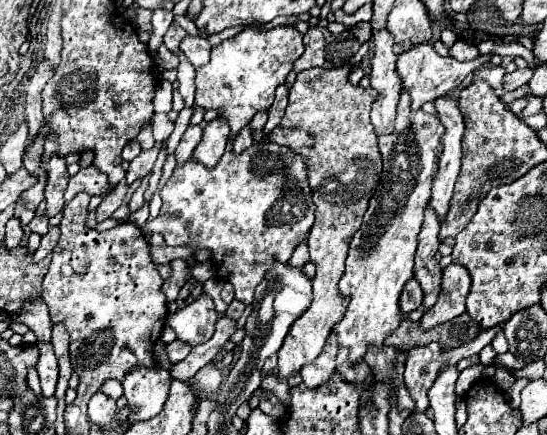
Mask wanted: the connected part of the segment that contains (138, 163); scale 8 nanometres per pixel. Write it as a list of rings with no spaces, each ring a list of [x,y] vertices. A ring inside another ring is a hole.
[[[157,147],[149,149],[149,151],[141,151],[129,165],[129,171],[127,171],[127,183],[131,185],[133,181],[137,179],[143,179],[151,173],[153,165],[155,165],[155,159],[157,159]]]

